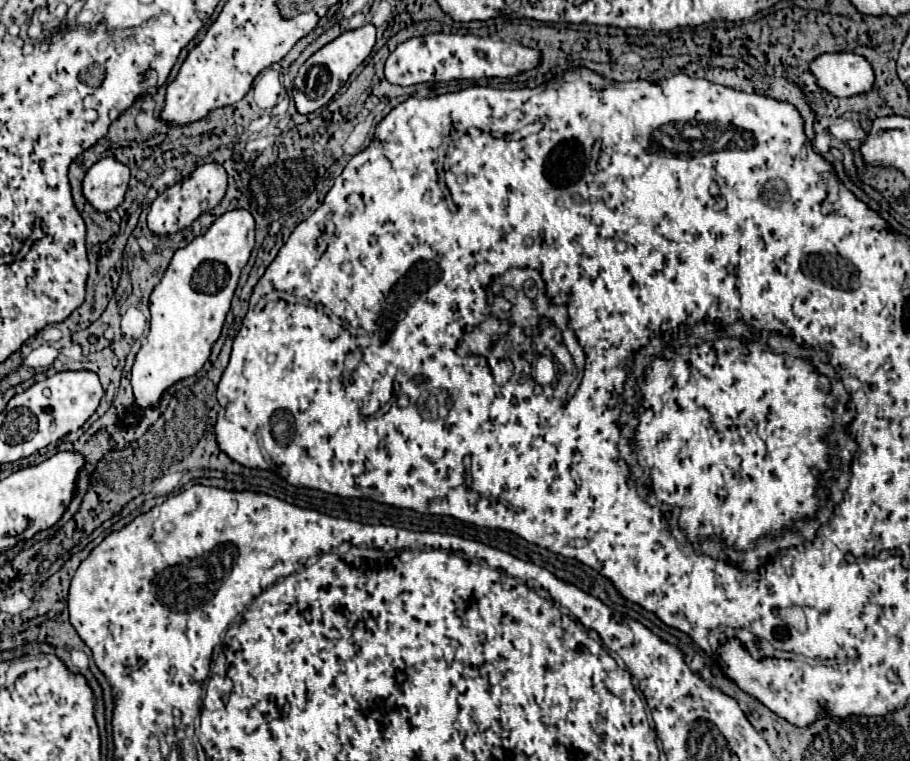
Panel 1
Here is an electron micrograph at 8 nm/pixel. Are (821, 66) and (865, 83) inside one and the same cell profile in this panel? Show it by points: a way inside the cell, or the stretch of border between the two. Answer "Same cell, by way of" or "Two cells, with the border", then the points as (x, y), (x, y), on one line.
Same cell, by way of (843, 77)

